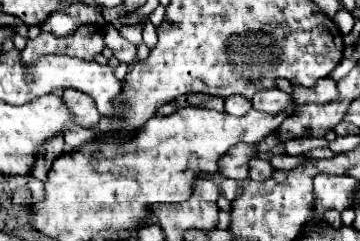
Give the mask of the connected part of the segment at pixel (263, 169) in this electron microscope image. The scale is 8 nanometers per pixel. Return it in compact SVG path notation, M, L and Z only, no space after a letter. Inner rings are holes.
M262 158L252 160L252 174L250 174L252 180L266 182L268 178L272 178L272 174L274 174L274 166L268 160L262 160Z

